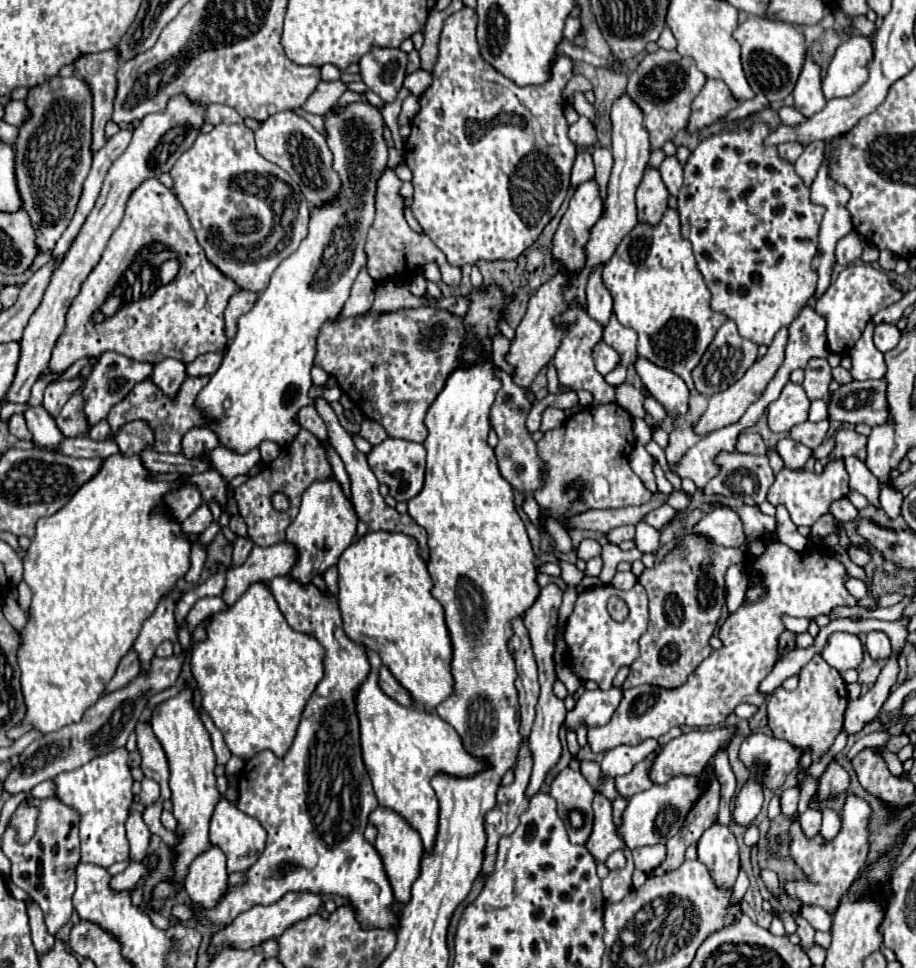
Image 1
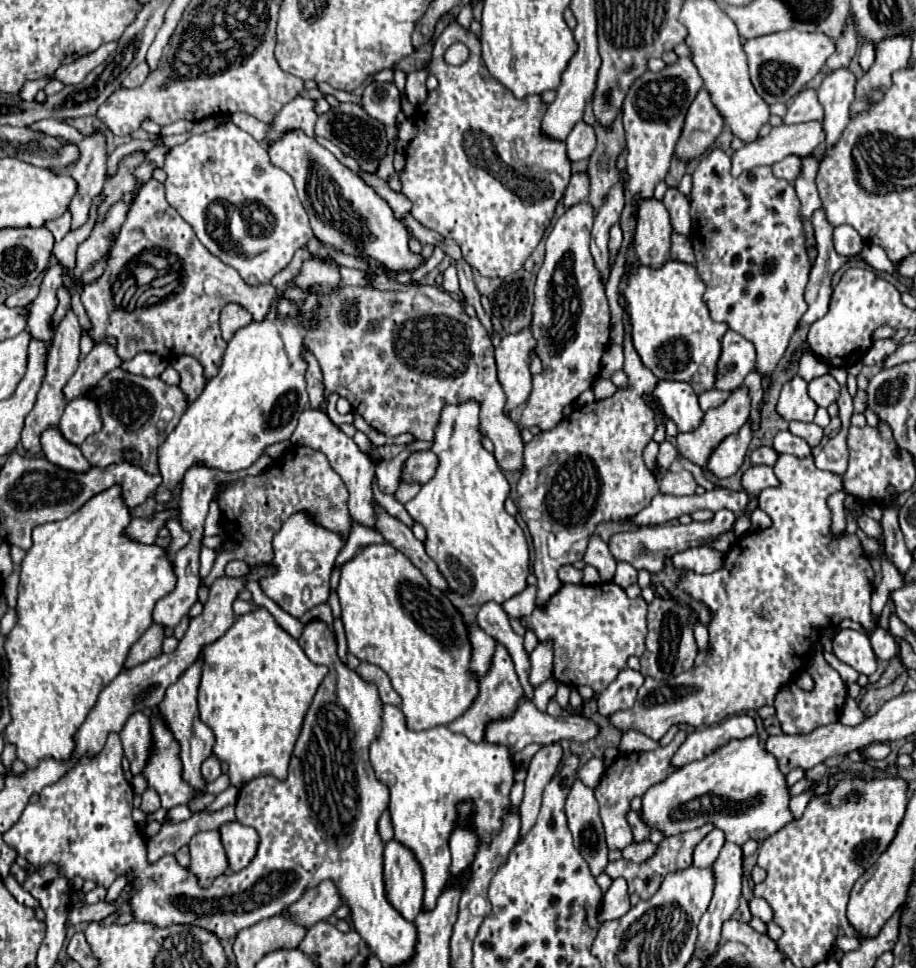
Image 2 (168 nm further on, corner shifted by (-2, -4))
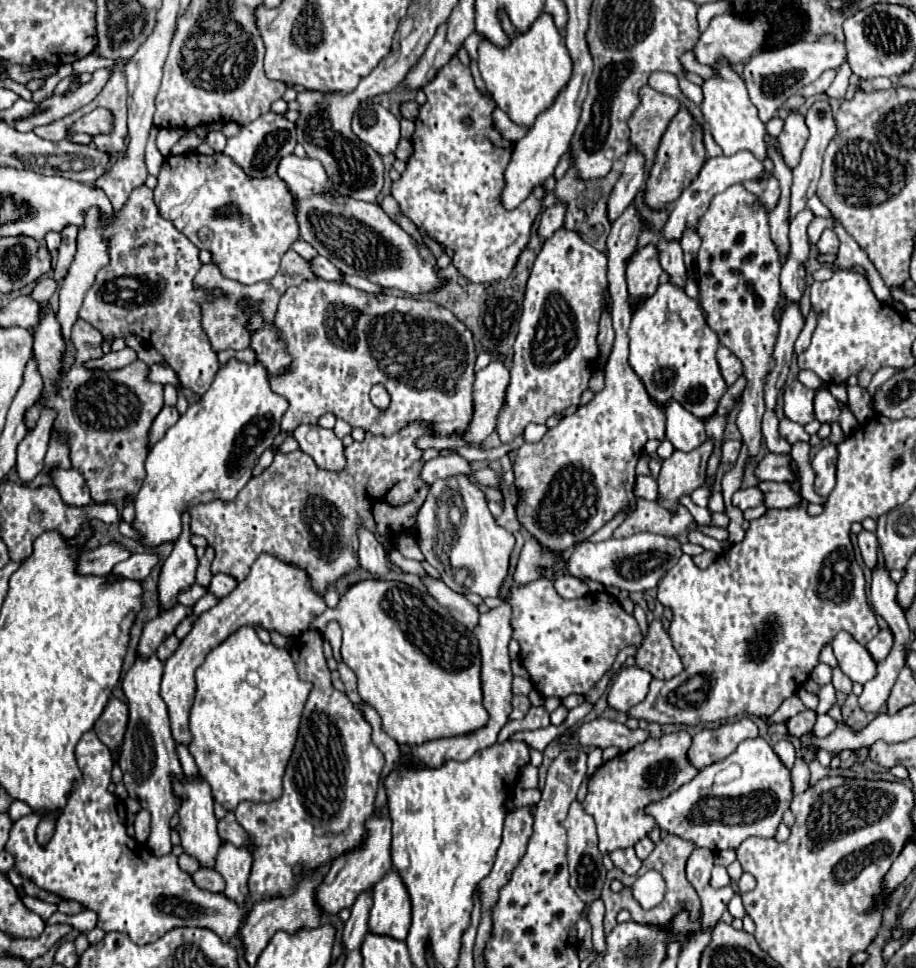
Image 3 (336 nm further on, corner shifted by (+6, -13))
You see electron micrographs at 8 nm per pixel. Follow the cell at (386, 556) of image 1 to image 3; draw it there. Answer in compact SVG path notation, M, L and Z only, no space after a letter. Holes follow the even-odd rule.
M364 579L350 585L338 605L326 609L310 627L324 633L330 621L338 621L342 629L342 661L356 673L360 697L380 713L382 729L394 741L420 745L428 739L464 735L484 727L488 721L488 713L482 707L478 641L430 595L400 581Z

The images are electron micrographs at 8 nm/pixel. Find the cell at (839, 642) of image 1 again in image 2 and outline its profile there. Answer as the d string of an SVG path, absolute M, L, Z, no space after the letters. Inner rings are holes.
M840 630L832 640L832 646L834 646L834 654L842 662L850 664L858 674L870 676L876 672L878 664L868 634L856 630Z

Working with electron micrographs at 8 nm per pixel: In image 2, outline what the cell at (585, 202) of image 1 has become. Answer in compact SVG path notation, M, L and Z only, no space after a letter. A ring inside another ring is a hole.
M588 202L576 204L568 208L552 228L546 240L546 258L538 272L536 286L534 286L534 306L532 306L532 322L530 332L536 340L534 352L542 360L542 372L532 376L532 394L522 410L518 426L530 428L538 426L540 430L552 430L564 416L564 406L576 402L576 398L588 390L594 380L600 376L600 358L610 344L610 308L604 294L604 282L600 282L600 270L596 270L594 258L588 250L590 230L594 222L594 212Z

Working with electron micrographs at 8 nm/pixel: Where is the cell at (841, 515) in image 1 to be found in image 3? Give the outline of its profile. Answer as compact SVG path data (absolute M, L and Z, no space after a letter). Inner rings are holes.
M862 531L858 535L858 547L860 547L864 563L870 569L874 569L874 565L878 563L878 537L874 533L870 533L870 531Z

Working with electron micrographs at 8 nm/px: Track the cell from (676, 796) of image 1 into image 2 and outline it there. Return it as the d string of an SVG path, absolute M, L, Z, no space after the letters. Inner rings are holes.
M748 736L742 740L732 740L720 748L716 748L712 754L708 754L704 760L686 764L678 772L670 774L664 782L658 782L652 786L644 796L642 796L642 820L650 828L660 828L666 832L666 836L682 834L688 830L696 830L704 824L714 824L726 834L726 840L744 844L748 840L764 840L778 830L782 830L790 820L792 814L788 810L788 800L790 800L790 790L786 784L786 776L780 772L778 762L768 750L762 746L760 738Z

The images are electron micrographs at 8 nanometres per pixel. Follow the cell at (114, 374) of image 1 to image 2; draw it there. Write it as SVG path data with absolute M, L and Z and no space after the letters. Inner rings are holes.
M78 396L76 400L70 400L58 426L62 436L76 446L80 446L90 434L98 432L100 428L102 420L98 414L98 406L88 396Z

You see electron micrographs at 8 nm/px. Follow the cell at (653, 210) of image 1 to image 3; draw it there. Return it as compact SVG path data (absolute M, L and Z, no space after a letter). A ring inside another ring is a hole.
M648 243L632 255L628 269L626 269L630 303L634 305L636 299L644 295L652 295L652 291L658 287L660 275L662 275L660 255L656 251L656 245Z

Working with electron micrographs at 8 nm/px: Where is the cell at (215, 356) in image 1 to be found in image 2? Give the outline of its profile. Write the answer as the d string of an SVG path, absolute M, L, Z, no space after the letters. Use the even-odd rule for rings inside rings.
M180 356L176 360L172 360L172 366L180 372L182 382L180 382L180 390L186 396L186 402L194 402L200 392L206 386L206 378L204 378L204 370L200 366L200 362L196 362L196 358L192 356Z

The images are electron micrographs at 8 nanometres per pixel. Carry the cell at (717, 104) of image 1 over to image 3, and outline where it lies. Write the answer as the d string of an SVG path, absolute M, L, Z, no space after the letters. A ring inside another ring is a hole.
M682 107L678 115L672 119L672 123L668 125L656 153L656 163L650 169L650 175L646 179L646 203L652 209L662 209L664 205L676 201L678 195L696 179L700 167L706 161L706 149L702 137L704 133L700 123L692 117L692 113L686 107Z

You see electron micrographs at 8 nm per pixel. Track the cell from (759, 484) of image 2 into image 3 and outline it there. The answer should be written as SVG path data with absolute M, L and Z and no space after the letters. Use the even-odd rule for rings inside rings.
M760 481L756 485L762 495L764 495L764 503L768 509L786 509L786 507L796 507L796 503L800 503L800 495L796 495L788 483L776 483L776 481Z

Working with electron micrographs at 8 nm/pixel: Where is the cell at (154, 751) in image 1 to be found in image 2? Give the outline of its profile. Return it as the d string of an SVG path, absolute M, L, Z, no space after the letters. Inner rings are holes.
M136 712L118 732L124 748L124 756L130 762L130 771L133 776L140 774L144 764L148 762L150 750L152 750L152 732L150 732L150 720L146 714Z

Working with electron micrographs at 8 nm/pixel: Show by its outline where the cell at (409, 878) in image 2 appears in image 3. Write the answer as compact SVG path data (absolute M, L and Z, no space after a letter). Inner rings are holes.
M390 869L372 887L372 909L368 927L372 933L406 939L412 917L412 903L404 881L396 869Z

